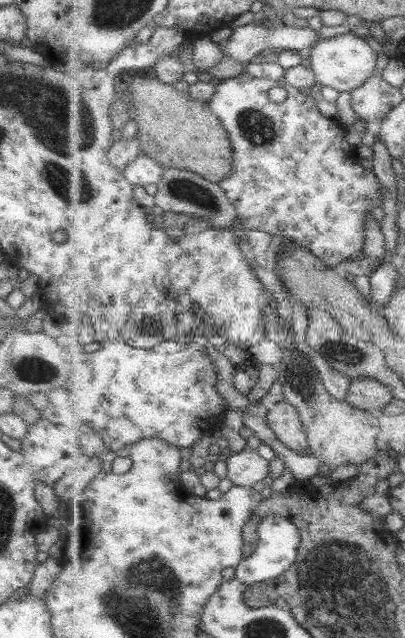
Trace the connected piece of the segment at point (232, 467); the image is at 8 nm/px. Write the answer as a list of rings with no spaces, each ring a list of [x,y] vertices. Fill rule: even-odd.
[[[245,447],[241,452],[227,455],[227,478],[234,486],[252,488],[258,481],[264,481],[271,471],[268,459],[259,455],[258,450]]]

